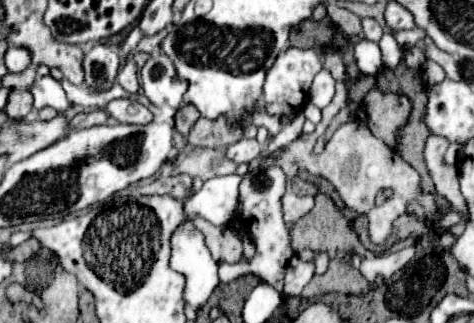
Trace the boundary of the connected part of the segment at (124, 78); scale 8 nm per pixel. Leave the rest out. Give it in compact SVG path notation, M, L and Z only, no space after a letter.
M131 52L129 58L125 60L125 64L121 66L117 80L119 80L119 84L121 84L127 92L131 92L131 94L135 94L135 92L139 90L139 82L137 82L137 64L135 64L135 60L133 60L133 52Z

